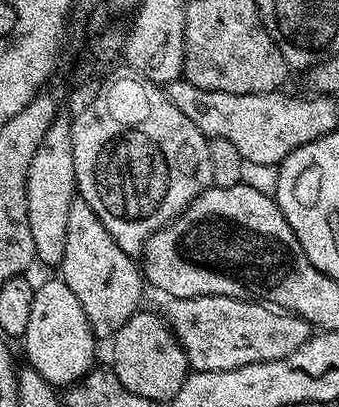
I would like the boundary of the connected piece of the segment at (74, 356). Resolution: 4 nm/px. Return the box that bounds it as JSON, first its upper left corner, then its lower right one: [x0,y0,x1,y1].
[21,279,97,387]

